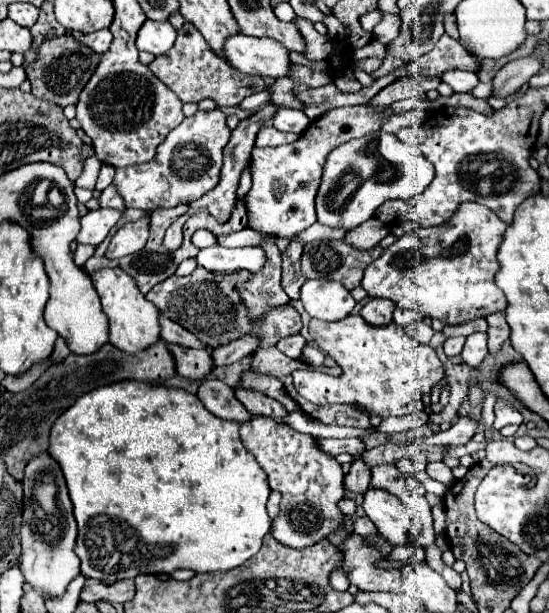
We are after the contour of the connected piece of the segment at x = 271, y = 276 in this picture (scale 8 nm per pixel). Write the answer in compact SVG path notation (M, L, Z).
M267 235L261 249L265 251L267 257L265 267L253 273L249 281L237 285L241 301L245 303L249 317L253 321L263 319L273 307L289 303L289 297L281 287L281 251L277 249L271 235Z

